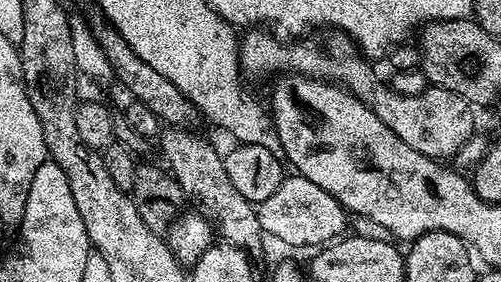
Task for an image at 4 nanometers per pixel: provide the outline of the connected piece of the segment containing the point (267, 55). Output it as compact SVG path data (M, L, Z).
M269 29L246 30L239 39L242 72L246 76L276 76L278 73L306 75L308 79L323 79L326 83L335 83L357 99L362 99L373 110L375 117L379 117L379 121L383 121L383 125L387 125L387 129L391 129L391 133L399 137L399 141L407 141L411 149L419 149L419 153L438 161L452 160L457 150L473 138L475 107L459 97L459 93L430 85L418 95L400 95L388 82L380 83L377 80L377 75L373 72L374 64L348 35L330 35L333 36L329 39L329 51L324 51L315 40L305 39L306 37L286 41Z

